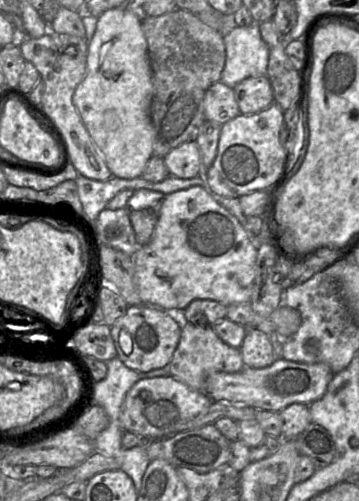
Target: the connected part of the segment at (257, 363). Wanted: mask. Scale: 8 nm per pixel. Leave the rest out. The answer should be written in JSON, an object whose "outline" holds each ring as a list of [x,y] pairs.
{"outline":[[[247,328],[239,350],[245,367],[265,368],[275,362],[269,336],[257,328]]]}

